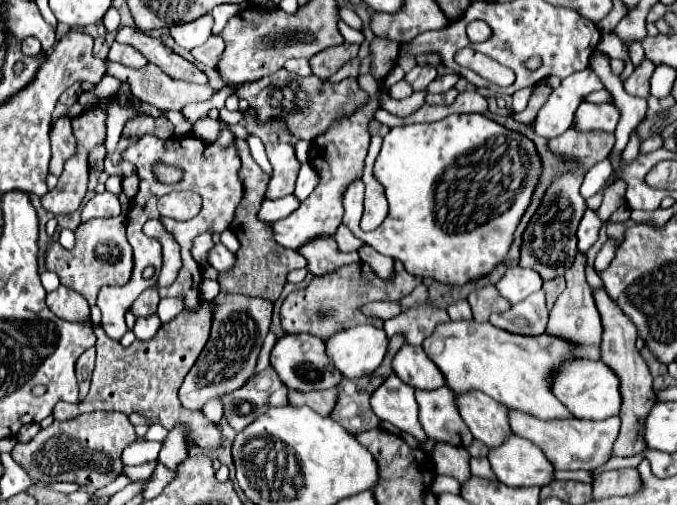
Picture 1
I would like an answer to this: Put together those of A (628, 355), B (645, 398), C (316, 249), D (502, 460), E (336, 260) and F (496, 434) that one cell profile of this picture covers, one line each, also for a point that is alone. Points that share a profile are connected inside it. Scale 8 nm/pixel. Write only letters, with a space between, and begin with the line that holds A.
A B
C E
D
F

